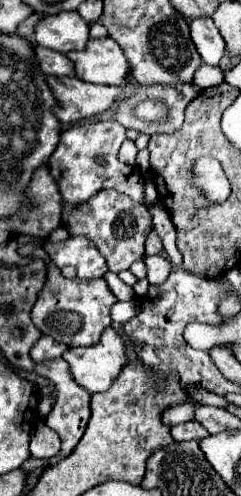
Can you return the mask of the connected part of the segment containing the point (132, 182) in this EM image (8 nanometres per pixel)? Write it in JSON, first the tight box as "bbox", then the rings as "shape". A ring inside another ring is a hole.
{"bbox":[49,121,161,208],"shape":[[[85,121],[79,124],[73,124],[69,128],[65,128],[59,136],[59,144],[55,148],[55,152],[51,154],[49,162],[57,164],[57,172],[55,174],[55,182],[59,186],[59,194],[61,198],[72,205],[82,204],[95,196],[99,190],[103,188],[113,188],[117,192],[123,192],[127,196],[131,196],[135,202],[145,204],[147,208],[151,208],[153,204],[161,204],[161,202],[149,202],[145,200],[145,192],[143,192],[143,176],[135,166],[129,164],[121,164],[117,160],[119,148],[126,139],[126,128],[119,126],[114,121]],[[103,154],[105,156],[105,166],[97,164],[97,156]]]}

